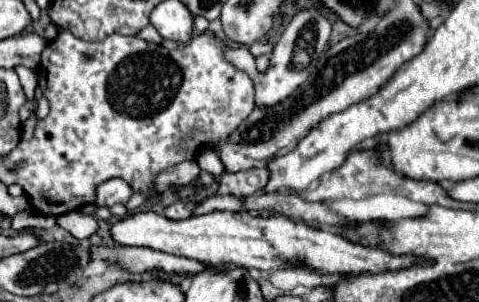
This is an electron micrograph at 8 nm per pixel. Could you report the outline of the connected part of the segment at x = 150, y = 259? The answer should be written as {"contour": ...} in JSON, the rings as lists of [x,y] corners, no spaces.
{"contour":[[[91,248],[91,258],[101,258],[107,262],[117,262],[123,268],[129,268],[133,272],[145,272],[151,268],[163,270],[167,274],[173,272],[185,272],[185,274],[197,274],[203,270],[203,264],[197,260],[173,256],[173,254],[163,254],[151,248]]]}

